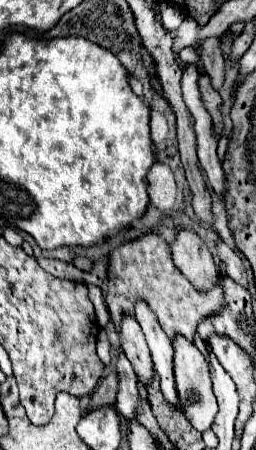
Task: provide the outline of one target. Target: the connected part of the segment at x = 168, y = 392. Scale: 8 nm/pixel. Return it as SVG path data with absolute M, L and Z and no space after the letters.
M140 298L134 304L134 316L136 316L138 324L142 326L142 332L146 336L148 348L152 352L154 368L156 368L156 372L160 376L160 388L164 398L170 404L180 406L174 376L172 376L172 340L160 328L160 322L156 320L156 314Z

